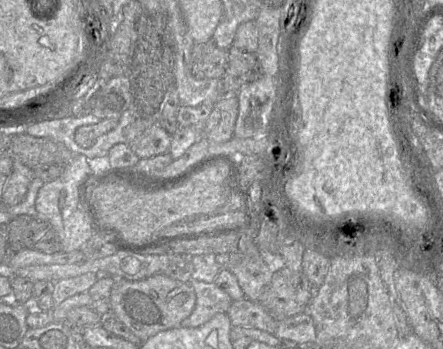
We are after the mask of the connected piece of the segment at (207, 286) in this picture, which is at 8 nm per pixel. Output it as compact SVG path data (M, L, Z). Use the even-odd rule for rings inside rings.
M191 279L190 284L196 295L195 307L179 327L196 328L208 322L218 313L227 313L232 299L215 283Z

